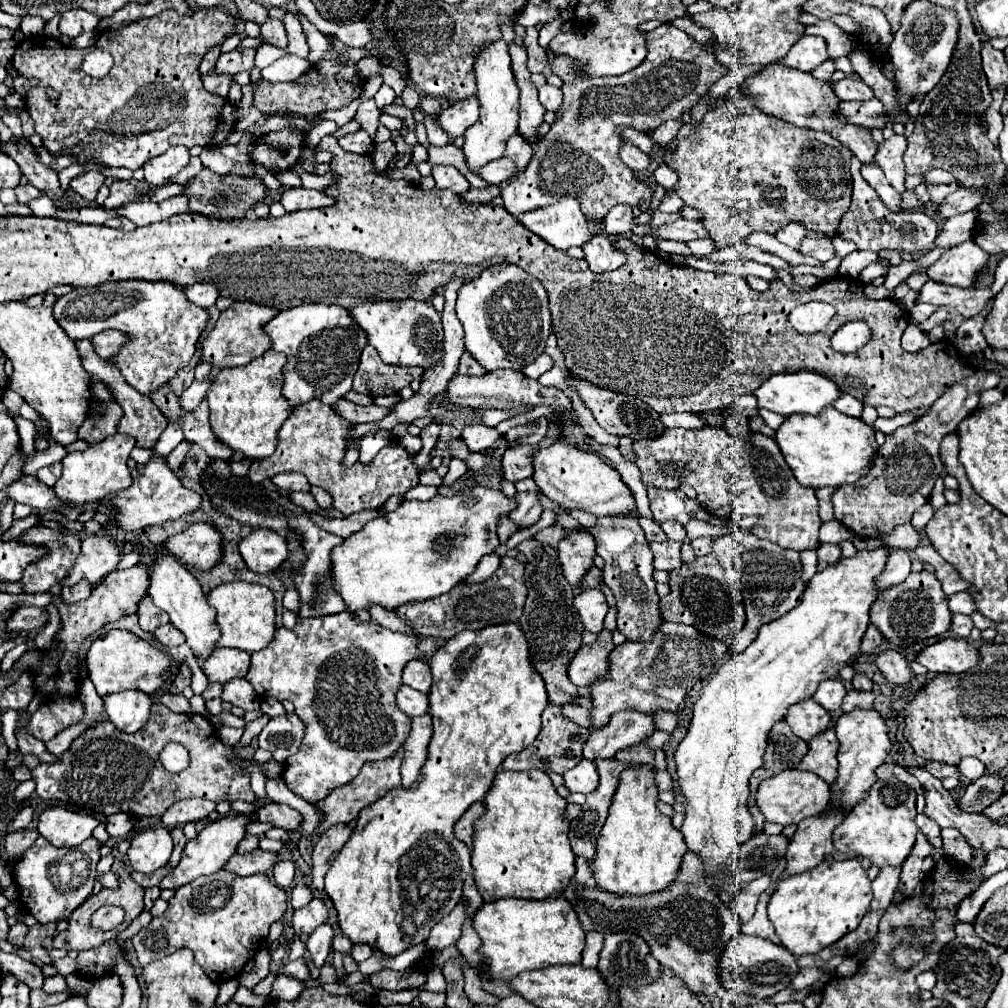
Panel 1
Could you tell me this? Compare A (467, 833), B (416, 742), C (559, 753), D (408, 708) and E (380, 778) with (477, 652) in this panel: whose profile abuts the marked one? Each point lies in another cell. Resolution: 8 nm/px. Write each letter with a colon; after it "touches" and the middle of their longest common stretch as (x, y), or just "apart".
A: touches (457, 821)
B: touches (426, 752)
C: touches (532, 743)
D: touches (428, 702)
E: touches (375, 800)

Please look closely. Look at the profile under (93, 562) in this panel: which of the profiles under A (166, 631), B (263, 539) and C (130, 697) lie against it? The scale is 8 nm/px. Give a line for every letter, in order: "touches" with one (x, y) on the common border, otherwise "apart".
A: apart
B: apart
C: apart

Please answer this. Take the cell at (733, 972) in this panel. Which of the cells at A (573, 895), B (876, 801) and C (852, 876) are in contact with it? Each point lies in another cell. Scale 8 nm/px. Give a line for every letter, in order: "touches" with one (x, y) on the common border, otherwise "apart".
A: touches (720, 965)
B: apart
C: touches (787, 950)

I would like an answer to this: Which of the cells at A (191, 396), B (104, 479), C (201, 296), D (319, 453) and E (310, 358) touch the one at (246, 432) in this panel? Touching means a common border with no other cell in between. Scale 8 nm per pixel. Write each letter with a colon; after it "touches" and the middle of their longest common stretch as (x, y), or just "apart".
A: touches (208, 387)
B: apart
C: apart
D: touches (278, 439)
E: touches (283, 376)

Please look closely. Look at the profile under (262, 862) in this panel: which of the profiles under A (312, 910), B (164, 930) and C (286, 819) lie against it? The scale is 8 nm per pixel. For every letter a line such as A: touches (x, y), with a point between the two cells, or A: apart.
A: apart
B: touches (246, 875)
C: apart

